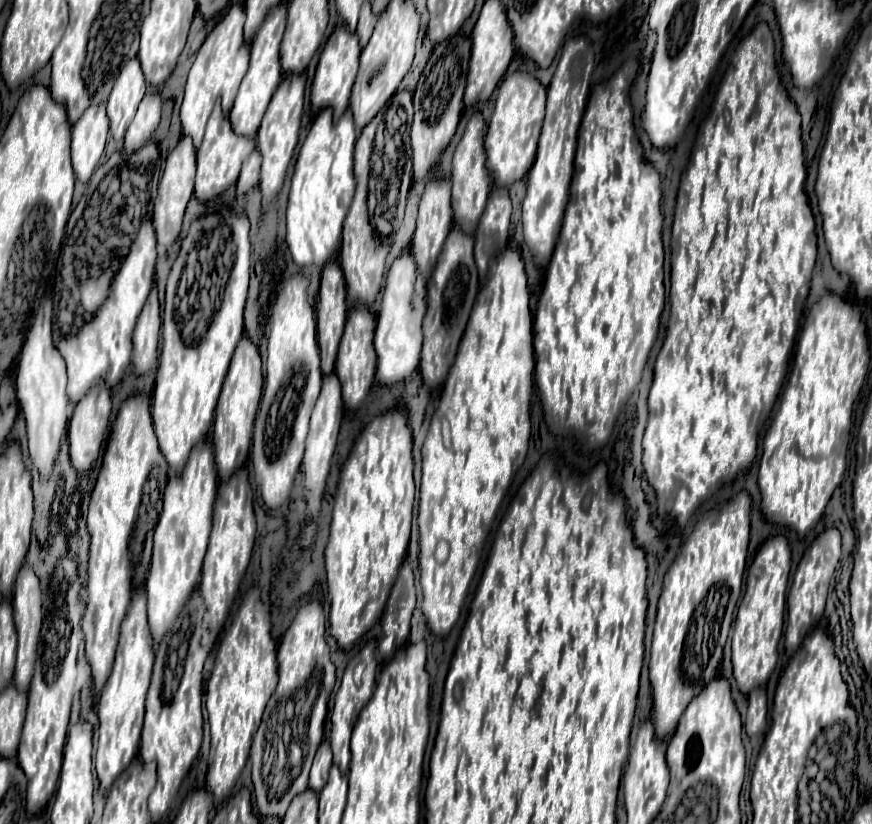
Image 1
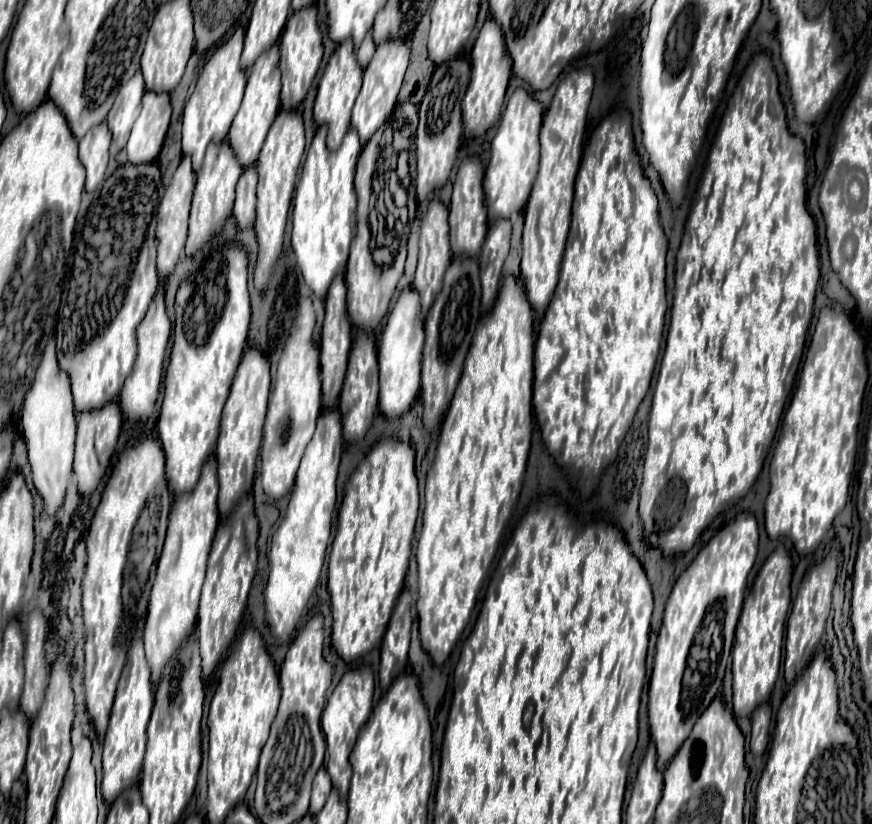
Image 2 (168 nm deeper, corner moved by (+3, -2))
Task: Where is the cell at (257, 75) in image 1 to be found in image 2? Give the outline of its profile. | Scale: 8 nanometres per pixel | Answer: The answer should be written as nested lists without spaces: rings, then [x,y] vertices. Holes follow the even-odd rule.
[[[274,44],[272,48],[264,50],[258,60],[254,62],[254,66],[250,68],[248,74],[248,82],[246,82],[246,92],[240,104],[238,114],[232,120],[230,132],[228,132],[228,142],[232,144],[232,148],[236,148],[236,156],[240,160],[242,166],[254,164],[256,156],[262,148],[264,136],[276,116],[276,112],[280,110],[280,68],[278,68],[278,44]]]

